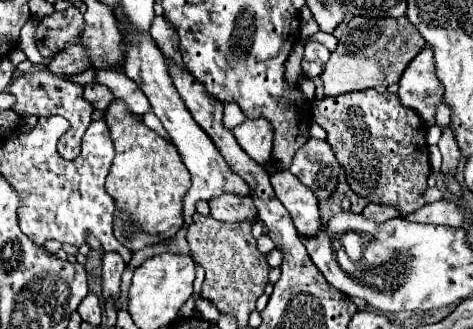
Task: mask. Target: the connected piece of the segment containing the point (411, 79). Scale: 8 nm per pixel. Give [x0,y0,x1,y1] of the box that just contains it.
[398,47,444,125]

